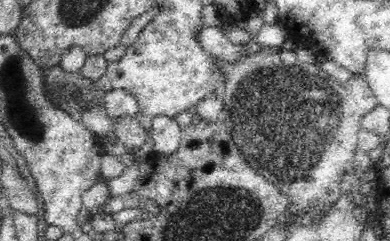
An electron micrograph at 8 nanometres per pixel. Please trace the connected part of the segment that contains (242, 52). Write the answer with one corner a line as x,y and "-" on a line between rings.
201,26
200,30
200,45
211,54
217,54
221,60
226,60
228,64
239,62
249,58
252,51
252,44
235,45
230,42
219,26

